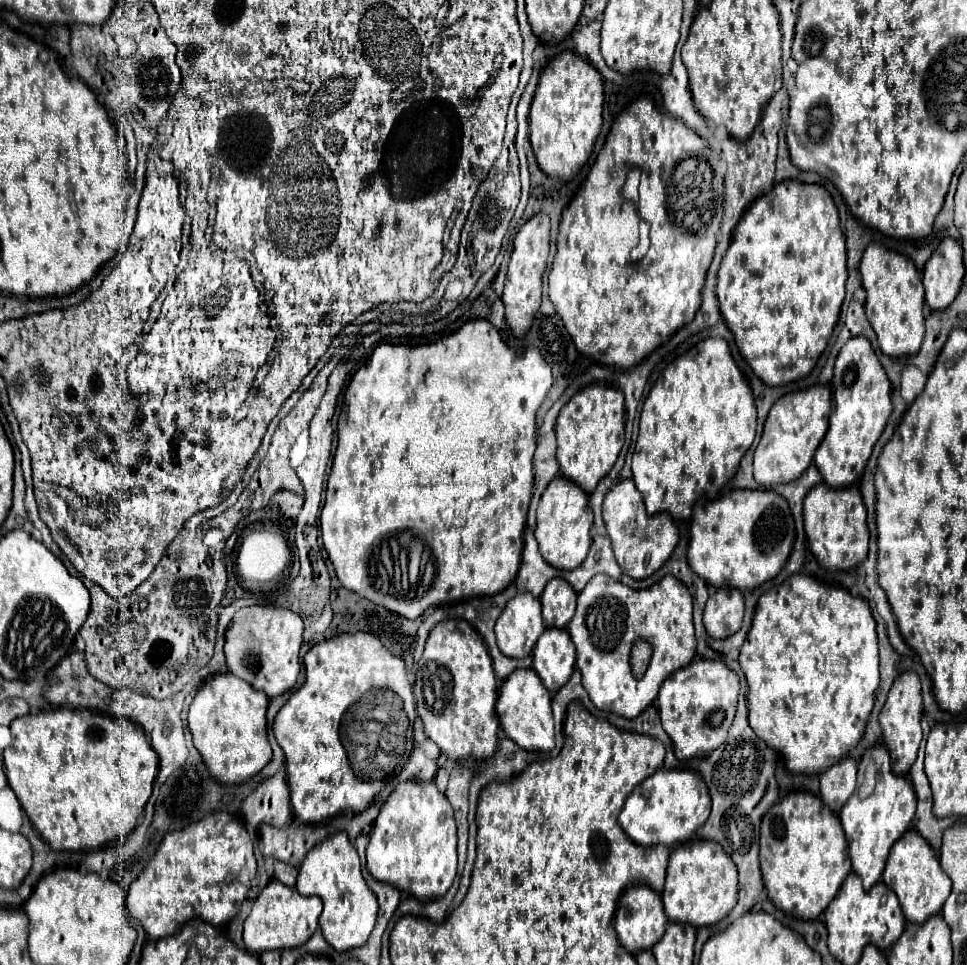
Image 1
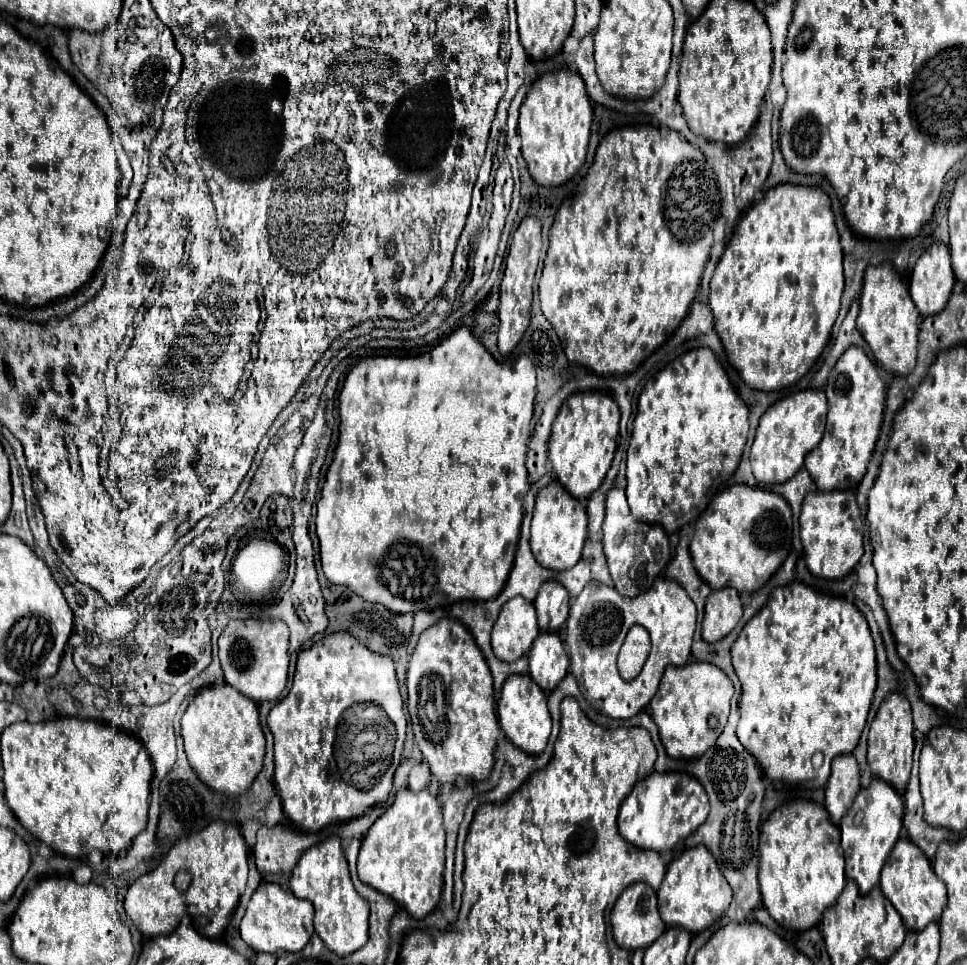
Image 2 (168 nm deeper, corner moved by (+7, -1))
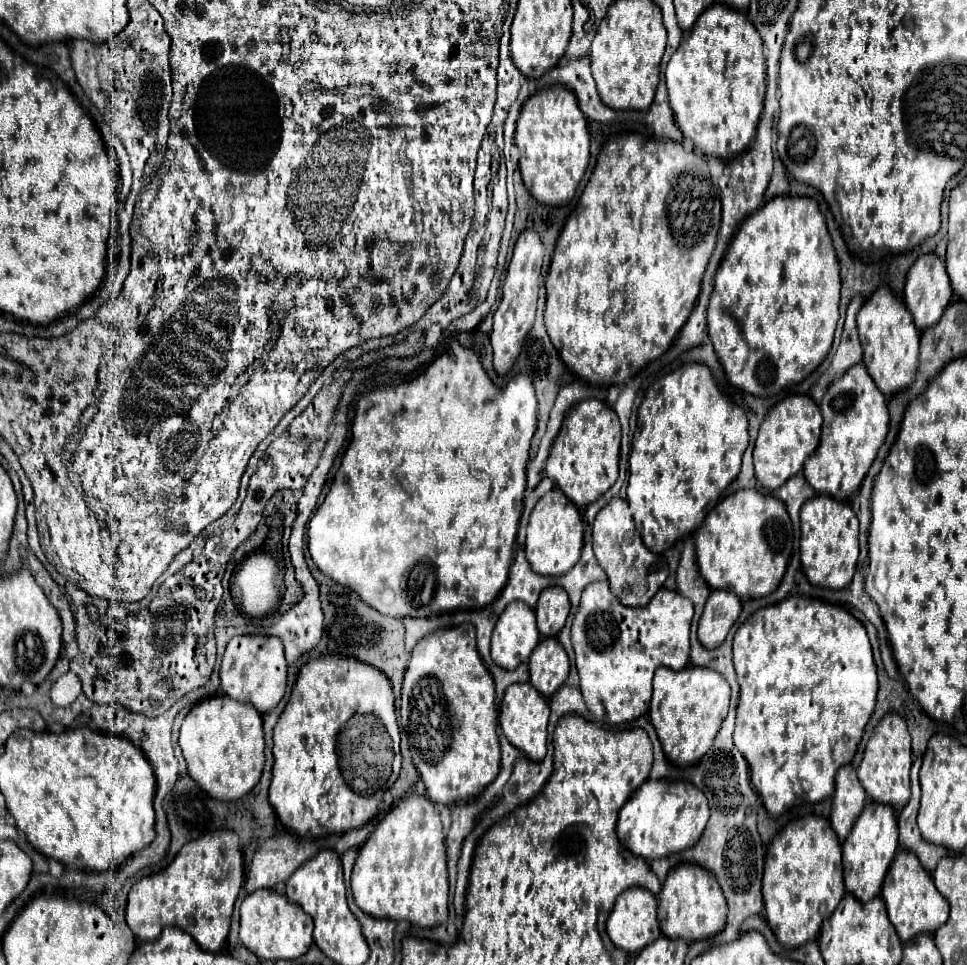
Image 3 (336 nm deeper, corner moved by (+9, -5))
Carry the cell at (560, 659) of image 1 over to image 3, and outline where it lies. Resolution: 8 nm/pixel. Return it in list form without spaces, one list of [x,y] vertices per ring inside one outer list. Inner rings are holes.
[[[542,638],[530,656],[530,684],[544,696],[552,696],[568,678],[568,654],[556,638]]]

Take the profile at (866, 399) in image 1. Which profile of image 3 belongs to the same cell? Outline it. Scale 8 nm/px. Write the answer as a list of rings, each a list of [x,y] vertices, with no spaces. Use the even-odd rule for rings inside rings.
[[[854,364],[836,378],[826,390],[820,404],[824,424],[822,440],[816,452],[804,462],[804,476],[818,494],[828,494],[836,500],[850,500],[872,466],[888,432],[888,408],[884,394],[876,388],[864,364]]]

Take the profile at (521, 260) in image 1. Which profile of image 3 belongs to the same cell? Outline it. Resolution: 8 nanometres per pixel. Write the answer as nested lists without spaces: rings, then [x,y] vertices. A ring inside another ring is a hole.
[[[528,228],[522,230],[514,244],[514,254],[502,286],[502,302],[494,312],[494,328],[490,332],[490,344],[494,350],[494,368],[498,374],[506,374],[512,368],[522,350],[522,342],[534,324],[542,258],[544,258],[544,246],[540,236]]]

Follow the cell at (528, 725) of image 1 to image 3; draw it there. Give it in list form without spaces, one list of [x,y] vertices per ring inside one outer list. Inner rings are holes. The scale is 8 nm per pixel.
[[[530,682],[512,684],[506,688],[506,694],[500,704],[500,728],[512,746],[516,746],[530,760],[540,762],[546,756],[548,714],[550,714],[550,710],[548,710],[546,698],[540,692],[536,692]]]

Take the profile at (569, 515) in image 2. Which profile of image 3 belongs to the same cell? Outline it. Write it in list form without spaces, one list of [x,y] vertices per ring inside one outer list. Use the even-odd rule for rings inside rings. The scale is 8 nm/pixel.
[[[552,488],[550,492],[546,492],[534,506],[528,522],[526,558],[532,570],[542,576],[560,576],[568,572],[580,560],[582,536],[584,524],[578,508],[564,496],[564,492],[560,492],[560,488]]]

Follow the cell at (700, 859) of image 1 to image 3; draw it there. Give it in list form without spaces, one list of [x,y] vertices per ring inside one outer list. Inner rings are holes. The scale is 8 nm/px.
[[[684,862],[668,872],[668,878],[664,880],[658,894],[658,920],[662,932],[668,938],[682,938],[686,942],[710,938],[722,932],[726,914],[728,904],[724,900],[724,894],[720,892],[720,884],[716,884],[716,876],[712,876],[706,868]]]

